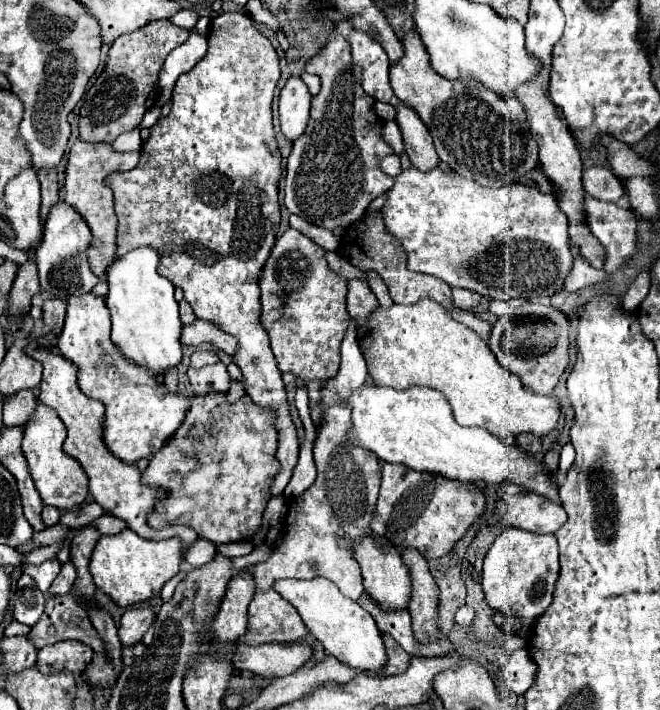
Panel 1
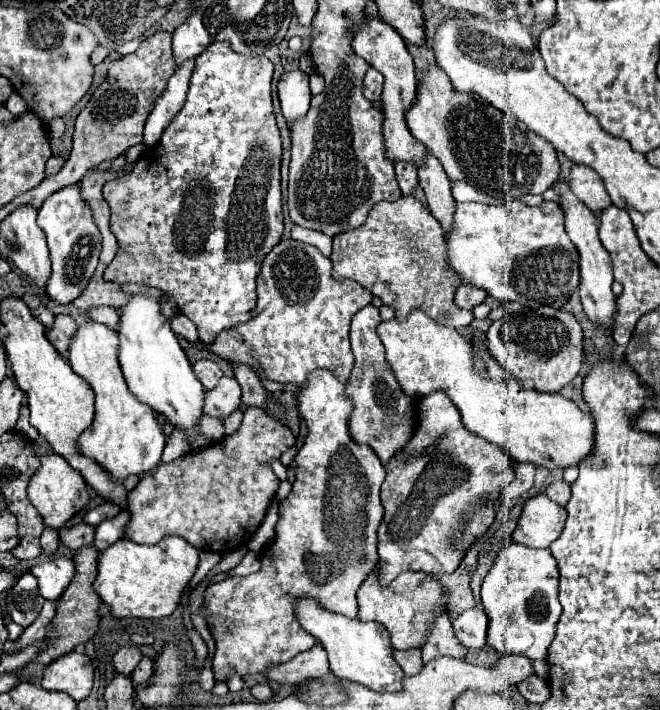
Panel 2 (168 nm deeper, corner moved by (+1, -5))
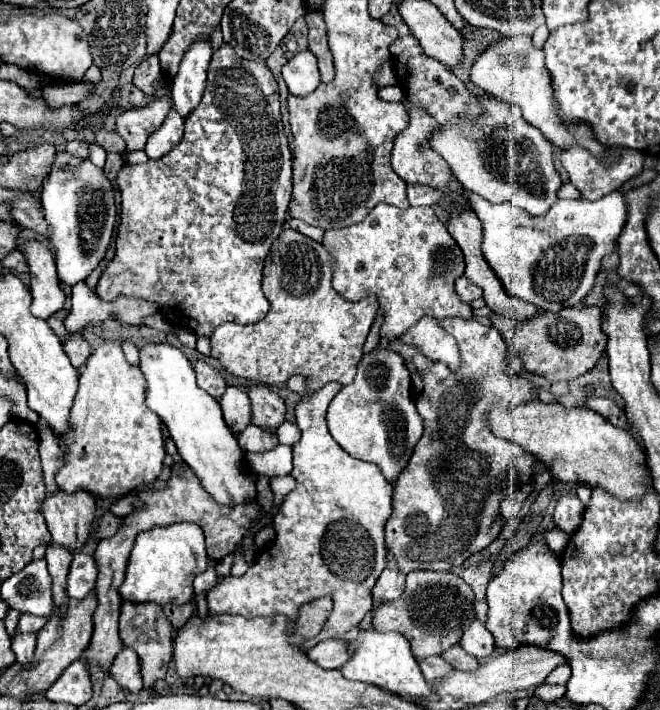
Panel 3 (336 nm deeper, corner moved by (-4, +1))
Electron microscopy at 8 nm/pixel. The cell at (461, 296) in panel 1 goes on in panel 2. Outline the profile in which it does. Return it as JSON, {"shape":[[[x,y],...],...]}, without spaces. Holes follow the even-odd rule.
{"shape":[[[460,284],[460,286],[456,288],[456,298],[454,298],[454,302],[456,302],[460,308],[464,308],[464,310],[474,310],[474,306],[482,304],[484,300],[486,300],[486,292],[480,292],[478,288],[468,288],[468,286],[464,286],[464,284]]]}

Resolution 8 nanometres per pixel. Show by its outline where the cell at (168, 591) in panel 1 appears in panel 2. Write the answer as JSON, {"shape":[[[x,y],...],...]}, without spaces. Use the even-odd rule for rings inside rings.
{"shape":[[[248,551],[241,562],[234,569],[228,571],[228,574],[230,576],[246,576],[248,574],[257,572],[260,570],[260,568],[260,557],[256,553]]]}

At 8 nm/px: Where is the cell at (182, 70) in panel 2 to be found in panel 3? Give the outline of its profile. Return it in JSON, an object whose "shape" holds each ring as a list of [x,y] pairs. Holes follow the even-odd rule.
{"shape":[[[171,110],[161,128],[149,136],[145,154],[151,160],[159,160],[165,154],[169,154],[177,146],[177,142],[181,142],[181,138],[183,138],[183,118],[175,110]]]}

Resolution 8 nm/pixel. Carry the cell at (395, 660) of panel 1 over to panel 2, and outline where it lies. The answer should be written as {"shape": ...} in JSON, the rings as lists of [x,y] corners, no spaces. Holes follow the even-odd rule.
{"shape":[[[412,648],[412,650],[394,650],[394,660],[400,664],[402,672],[406,676],[412,676],[416,672],[420,672],[422,668],[422,658],[420,658],[420,650]]]}

